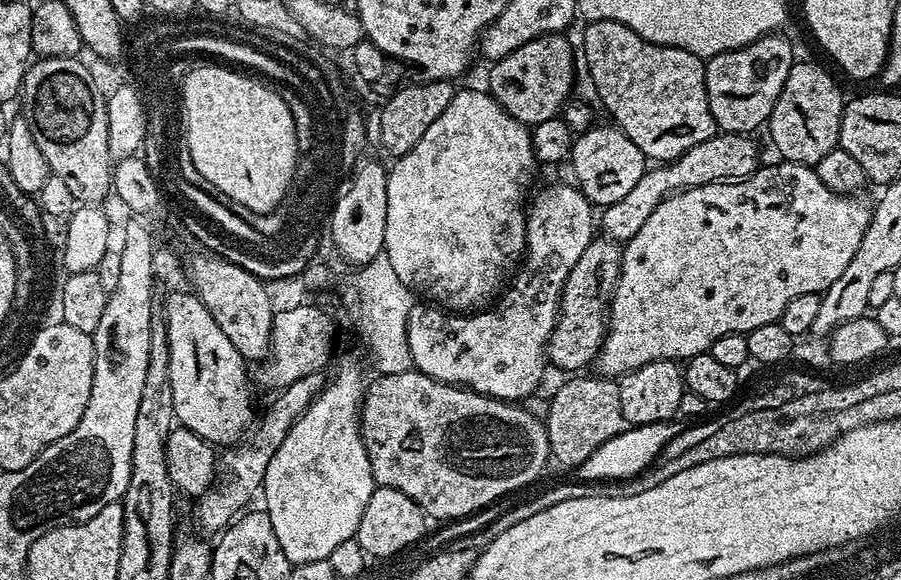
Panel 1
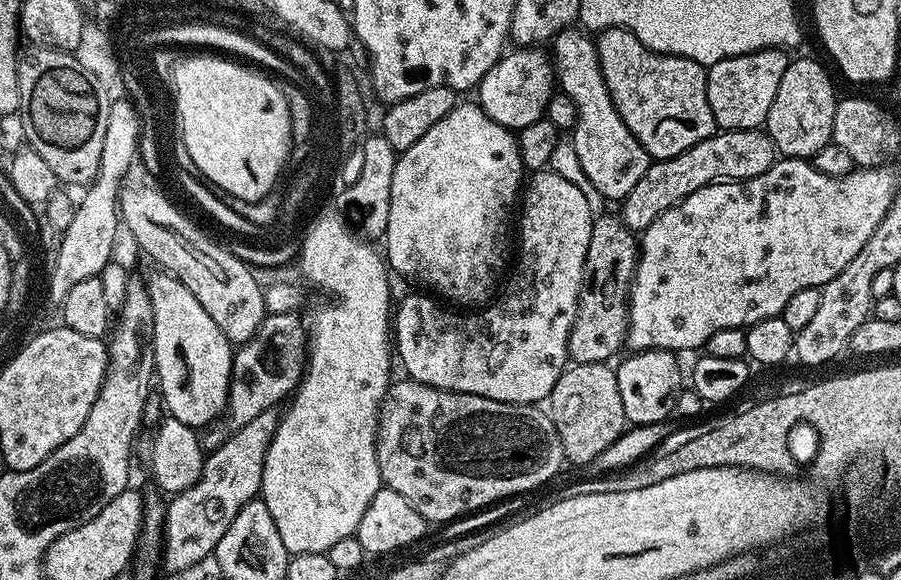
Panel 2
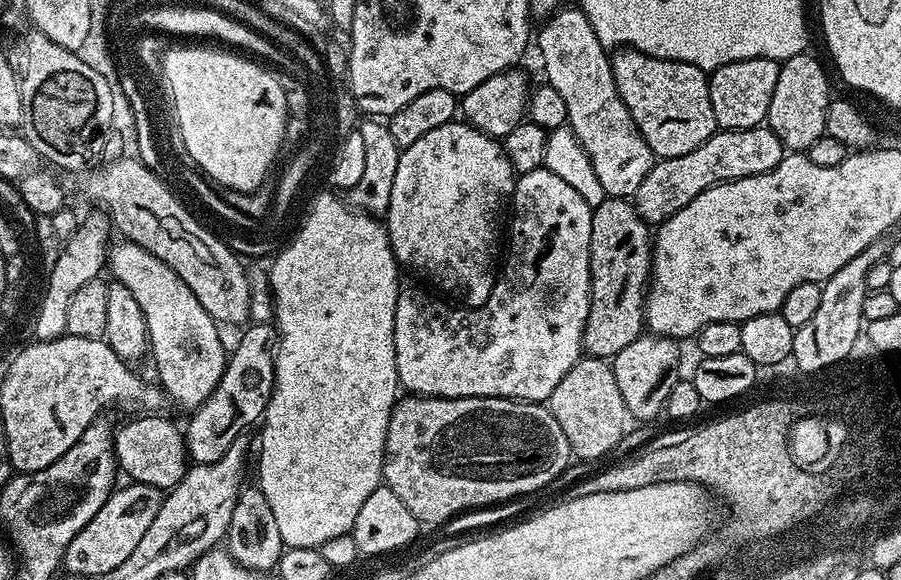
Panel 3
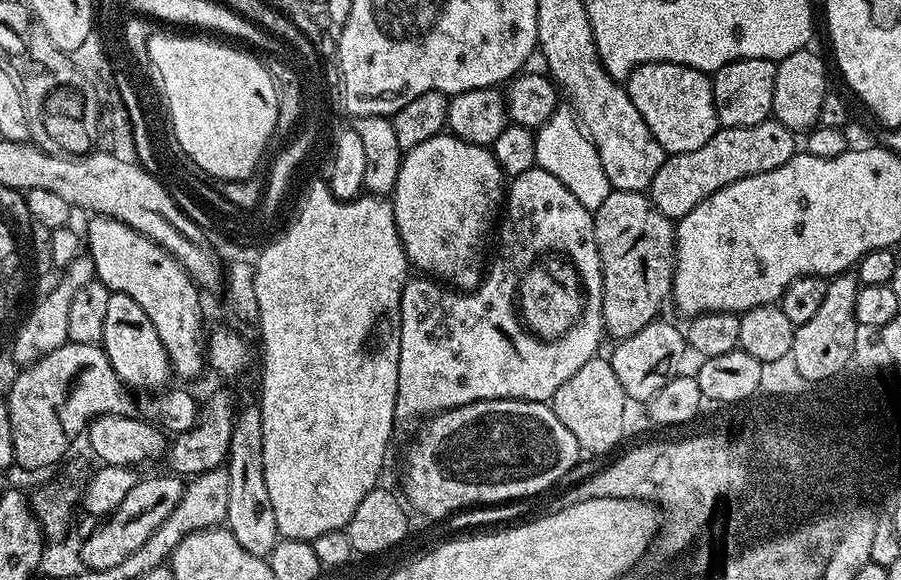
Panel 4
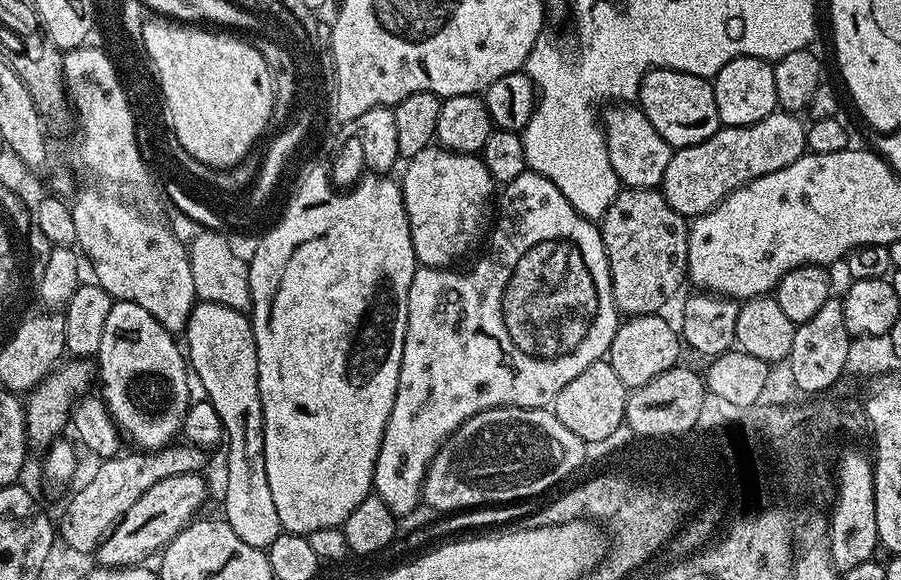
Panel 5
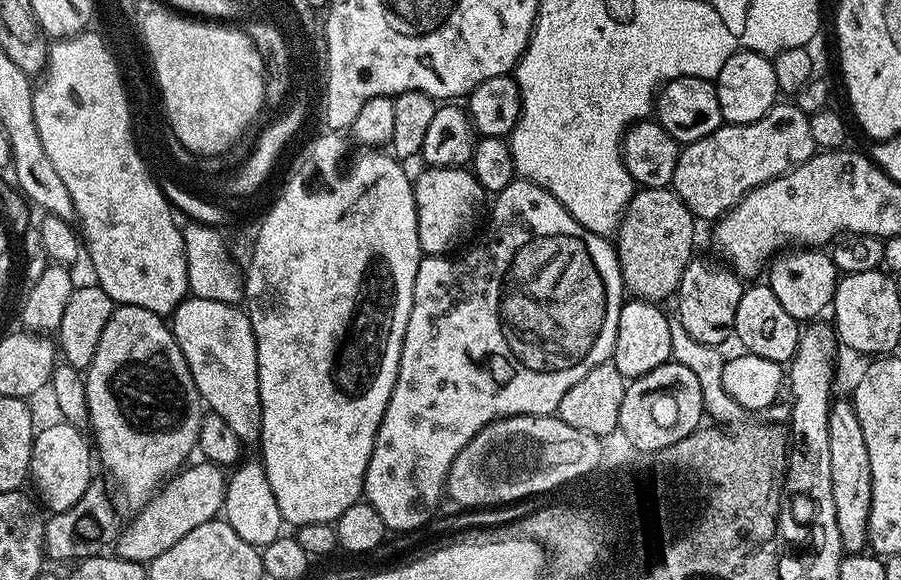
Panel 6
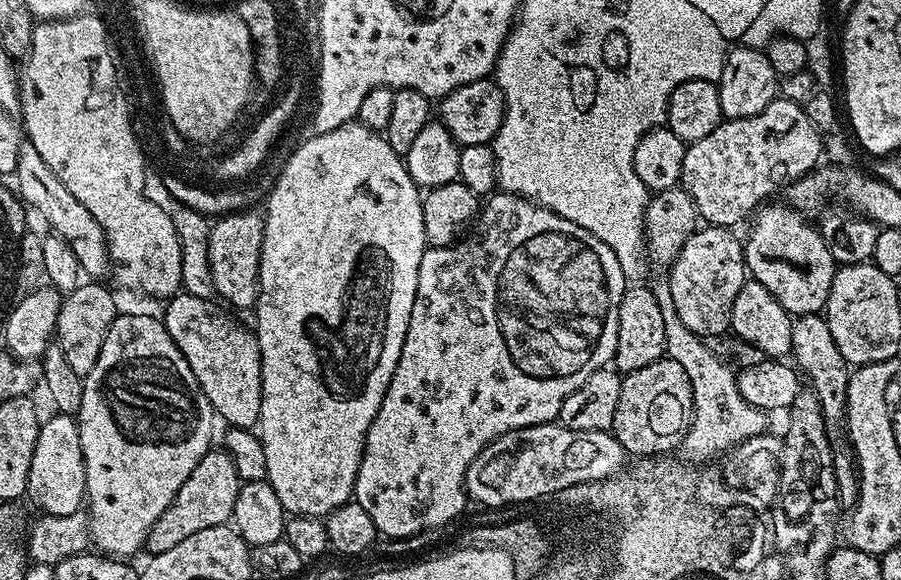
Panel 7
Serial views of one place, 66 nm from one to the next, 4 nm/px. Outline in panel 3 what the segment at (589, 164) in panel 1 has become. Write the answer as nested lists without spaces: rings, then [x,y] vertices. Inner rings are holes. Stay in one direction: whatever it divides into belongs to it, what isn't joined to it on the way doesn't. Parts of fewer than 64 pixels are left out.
[[[579,6],[559,8],[541,24],[544,25],[537,36],[535,33],[534,44],[540,47],[543,79],[566,102],[567,127],[578,138],[582,150],[586,150],[605,197],[635,197],[642,178],[650,174],[654,157],[630,110],[626,110],[622,94],[618,94],[609,49],[602,46],[598,34],[594,34],[594,26],[590,26],[590,18],[586,18]]]

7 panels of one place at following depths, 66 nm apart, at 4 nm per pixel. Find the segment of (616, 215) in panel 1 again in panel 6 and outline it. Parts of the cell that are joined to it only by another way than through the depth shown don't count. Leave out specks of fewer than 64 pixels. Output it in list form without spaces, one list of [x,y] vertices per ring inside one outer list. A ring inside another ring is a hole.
[[[778,102],[758,122],[750,122],[749,124],[721,124],[718,130],[706,134],[706,138],[698,138],[693,144],[685,144],[681,147],[678,166],[674,166],[674,178],[670,185],[672,191],[678,194],[680,201],[692,211],[692,214],[696,217],[697,221],[704,222],[704,220],[709,220],[709,222],[715,222],[719,220],[720,217],[725,216],[727,212],[743,198],[743,196],[750,194],[750,190],[754,190],[758,186],[762,186],[766,182],[778,178],[784,172],[795,168],[796,165],[801,164],[802,162],[806,162],[813,156],[817,151],[817,147],[814,142],[814,137],[810,134],[810,122],[808,121],[808,118],[809,116],[804,113],[795,102],[788,102],[788,104]]]

